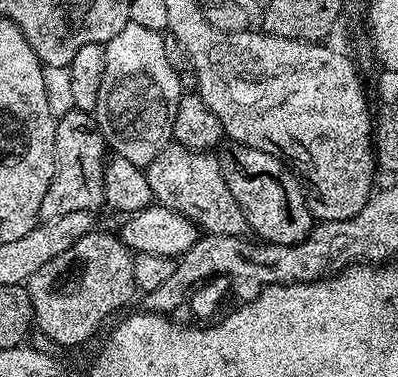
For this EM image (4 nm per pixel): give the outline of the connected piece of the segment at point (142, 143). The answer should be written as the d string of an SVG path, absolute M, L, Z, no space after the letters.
M128 23L116 38L105 44L106 61L104 62L104 82L100 82L100 94L96 98L96 106L92 113L98 123L98 131L106 139L107 149L120 158L128 158L128 162L137 168L145 169L151 164L174 139L174 123L176 122L176 106L184 94L180 81L180 73L168 62L168 54L164 54L163 33L147 30L145 26Z

